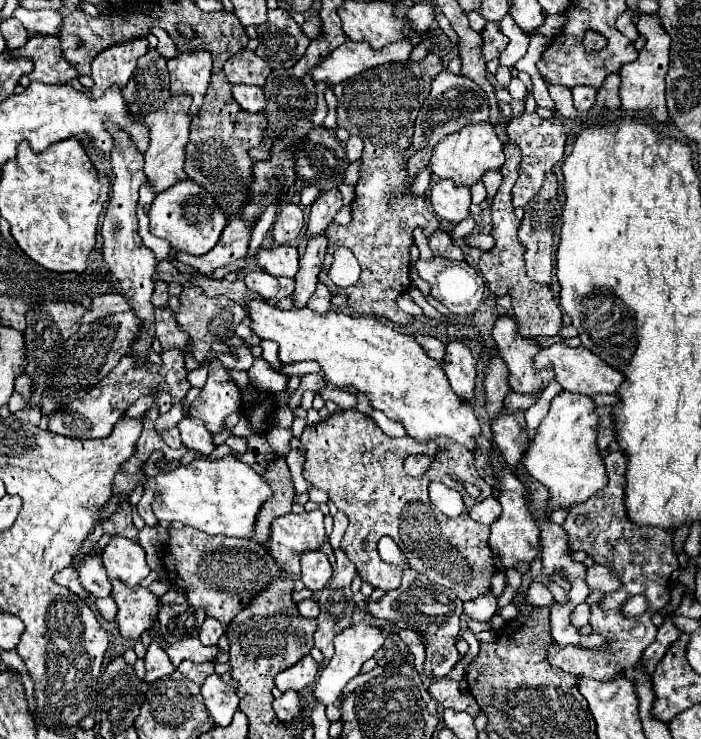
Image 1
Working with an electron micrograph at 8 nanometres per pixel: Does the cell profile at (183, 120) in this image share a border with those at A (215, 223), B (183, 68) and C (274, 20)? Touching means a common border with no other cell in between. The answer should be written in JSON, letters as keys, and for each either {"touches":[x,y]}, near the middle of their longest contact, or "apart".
{"A":{"touches":[171,185]},"B":{"touches":[191,101]},"C":"apart"}

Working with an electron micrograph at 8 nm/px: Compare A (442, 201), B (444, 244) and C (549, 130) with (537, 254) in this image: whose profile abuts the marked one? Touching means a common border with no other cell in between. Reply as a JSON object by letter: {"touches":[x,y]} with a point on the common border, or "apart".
{"A":"apart","B":"apart","C":{"touches":[539,189]}}

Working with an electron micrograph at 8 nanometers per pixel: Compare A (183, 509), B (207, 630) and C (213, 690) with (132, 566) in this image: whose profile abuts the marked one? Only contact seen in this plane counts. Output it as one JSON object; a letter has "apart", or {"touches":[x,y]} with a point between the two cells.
{"A":"apart","B":"apart","C":"apart"}

